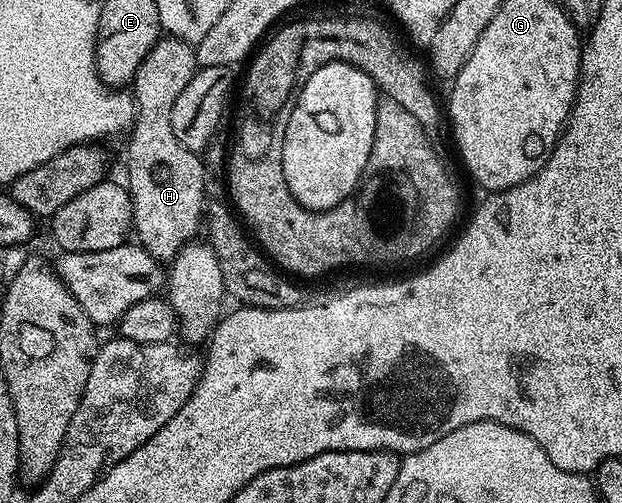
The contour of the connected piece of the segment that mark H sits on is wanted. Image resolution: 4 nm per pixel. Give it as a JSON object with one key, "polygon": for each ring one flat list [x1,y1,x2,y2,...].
{"polygon":[[170,37,160,38,158,43,153,45,153,49,145,57,145,61,141,61,141,65,137,69,133,80,133,98,135,100,135,122,130,128,129,136,131,140,127,143,127,179,125,178,126,186,131,192,131,218,133,220,134,234,139,234,137,238,138,246,144,247,154,259,160,261,170,261,175,258,176,253,196,238,195,235,200,234,201,220,205,215,205,196,203,194,203,186,206,185,205,173,202,171,202,161,196,152,185,149,185,145,181,145,181,141,177,141,177,136,173,133,173,101,177,101,177,97,181,97,181,89,185,89,185,85,189,85,189,81,194,77,197,70,195,62,195,47,190,43,184,43,182,39,172,39]]}

